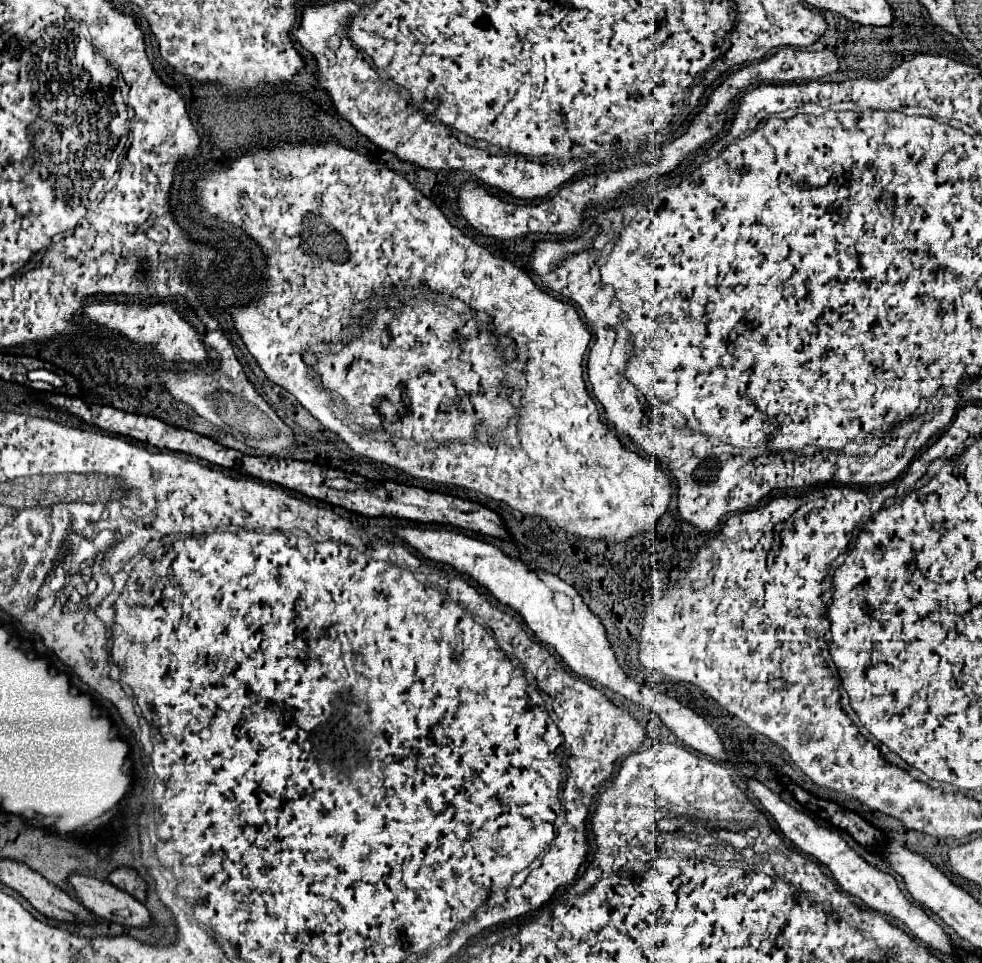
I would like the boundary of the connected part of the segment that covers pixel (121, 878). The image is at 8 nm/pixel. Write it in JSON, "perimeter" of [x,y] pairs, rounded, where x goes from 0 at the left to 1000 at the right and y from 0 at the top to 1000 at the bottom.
{"perimeter":[[[120,901],[118,906],[112,908],[110,912],[118,922],[130,926],[132,930],[136,930],[138,935],[147,937],[149,935],[149,916],[141,910],[138,903],[134,901]]]}

